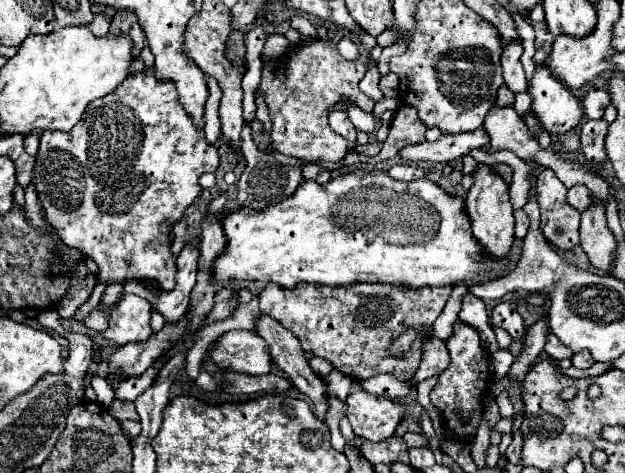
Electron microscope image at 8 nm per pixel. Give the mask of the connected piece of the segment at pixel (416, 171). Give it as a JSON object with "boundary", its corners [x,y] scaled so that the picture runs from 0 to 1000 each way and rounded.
{"boundary":[[[632,349],[619,366],[635,383],[664,383],[680,370],[680,362],[670,349]]]}

